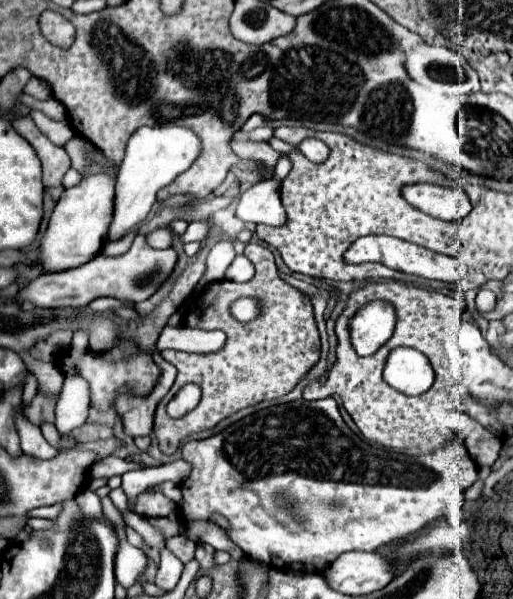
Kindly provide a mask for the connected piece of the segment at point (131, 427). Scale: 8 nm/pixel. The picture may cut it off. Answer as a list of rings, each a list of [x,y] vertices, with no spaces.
[[[155,353],[153,359],[157,365],[161,365],[161,379],[157,381],[157,387],[149,395],[143,395],[143,397],[125,395],[125,391],[121,391],[121,395],[117,397],[115,411],[119,413],[119,417],[123,421],[125,433],[131,437],[153,433],[155,407],[163,399],[163,395],[171,389],[175,375],[177,375],[177,369],[171,363],[167,363],[159,353]]]

